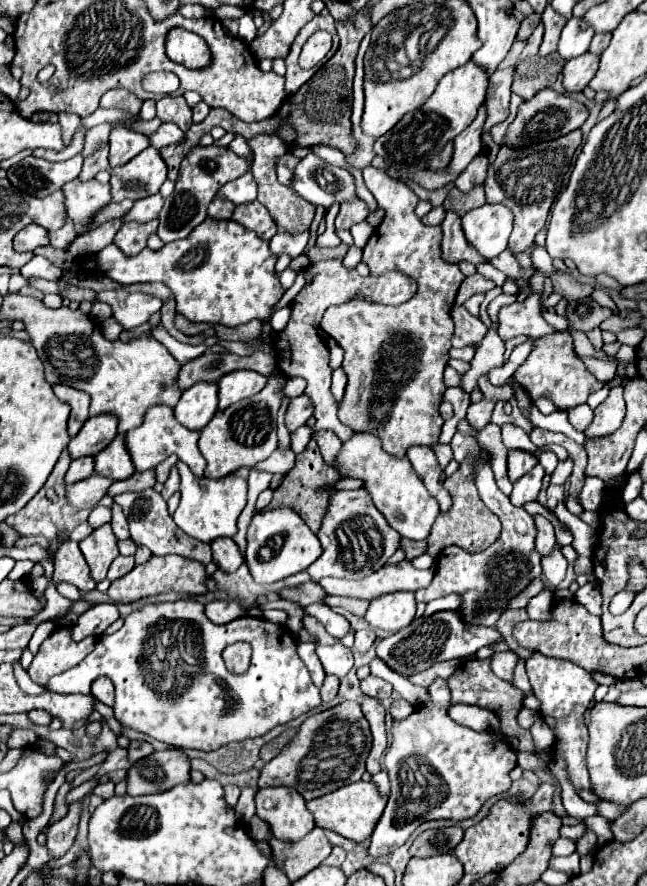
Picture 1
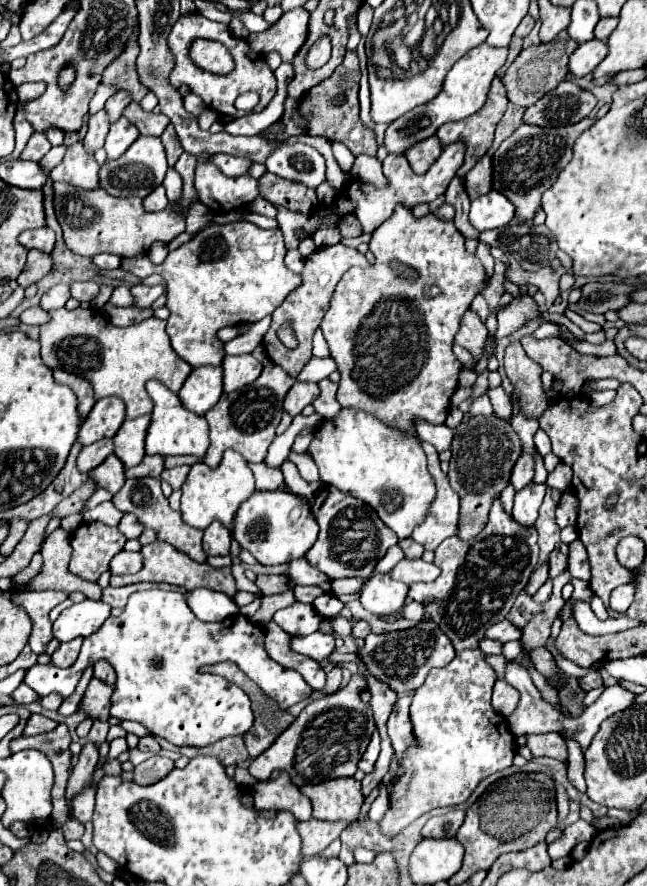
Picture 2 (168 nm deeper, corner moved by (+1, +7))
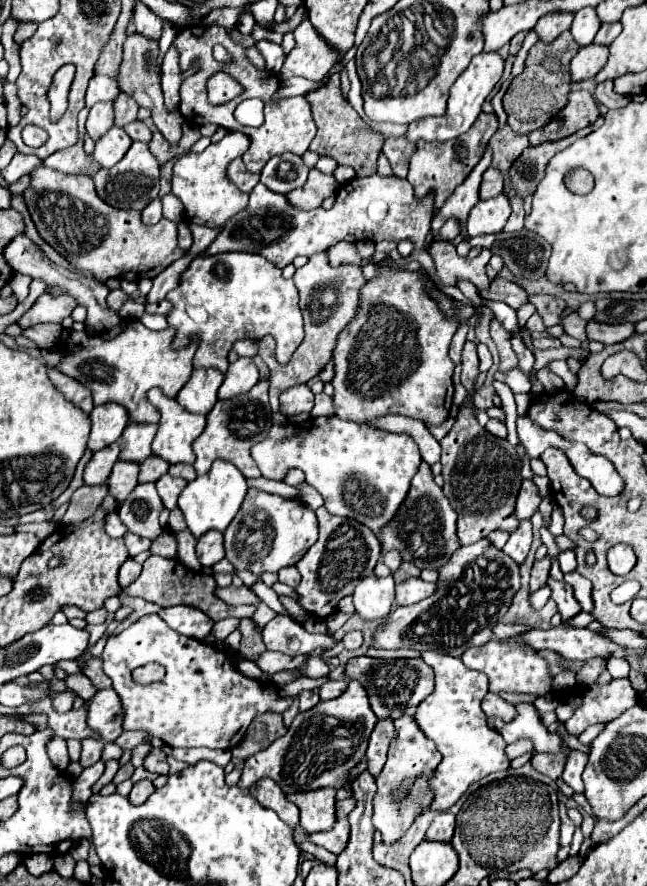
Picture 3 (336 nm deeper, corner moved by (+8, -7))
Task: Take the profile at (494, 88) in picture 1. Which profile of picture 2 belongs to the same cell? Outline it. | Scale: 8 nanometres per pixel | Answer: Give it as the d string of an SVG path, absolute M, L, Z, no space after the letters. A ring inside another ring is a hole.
M496 77L488 91L488 99L478 113L474 113L464 121L446 123L438 129L436 137L442 141L442 145L450 145L458 139L464 139L468 145L464 165L458 169L458 177L464 177L464 173L468 173L476 165L476 161L480 161L480 157L488 153L494 139L496 123L502 119L506 107L508 107L508 97L504 83L500 77Z

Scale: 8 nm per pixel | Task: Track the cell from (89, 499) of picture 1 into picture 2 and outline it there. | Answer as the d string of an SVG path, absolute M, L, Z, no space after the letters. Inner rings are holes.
M110 455L102 465L92 469L88 477L94 481L96 487L102 487L110 493L116 493L120 485L124 485L124 465L116 455Z

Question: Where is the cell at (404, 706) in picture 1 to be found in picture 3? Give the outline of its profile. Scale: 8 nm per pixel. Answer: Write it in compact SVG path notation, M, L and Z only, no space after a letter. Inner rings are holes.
M403 715L395 721L395 739L387 753L387 763L383 771L375 777L377 793L373 797L373 825L381 833L383 841L393 845L405 835L413 821L423 813L425 803L429 803L429 775L441 763L441 753L435 743L425 737L411 715Z

